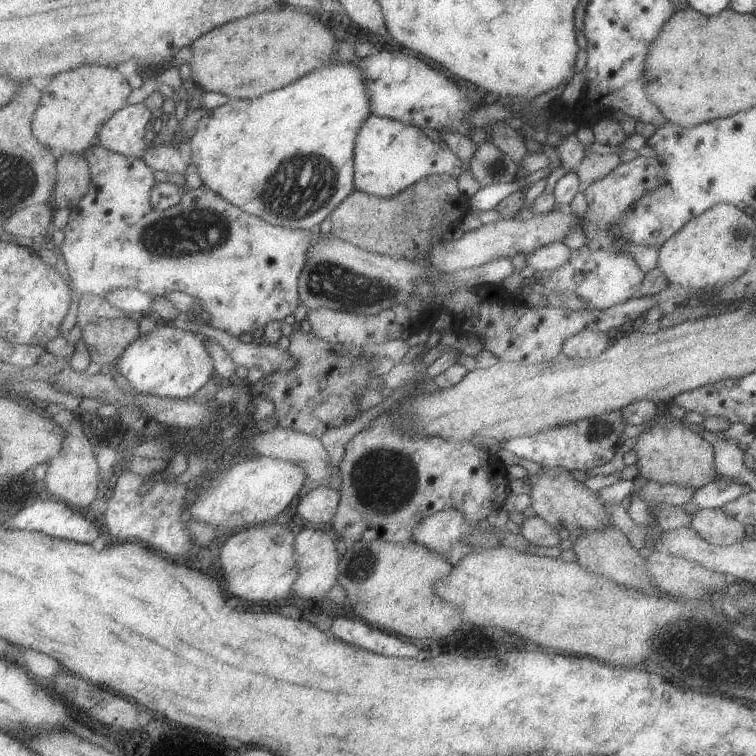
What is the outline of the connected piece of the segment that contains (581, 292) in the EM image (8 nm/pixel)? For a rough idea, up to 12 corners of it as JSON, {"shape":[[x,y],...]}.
{"shape":[[639,156],[584,192],[588,244],[535,271],[589,309],[636,296],[644,273],[611,228],[665,168]]}

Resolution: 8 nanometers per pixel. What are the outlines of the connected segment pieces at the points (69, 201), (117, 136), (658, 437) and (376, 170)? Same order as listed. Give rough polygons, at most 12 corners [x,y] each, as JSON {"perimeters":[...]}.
{"perimeters":[[[87,157],[57,162],[55,203],[75,208],[91,188]],[[127,105],[98,138],[113,152],[143,159],[153,111]],[[657,414],[634,438],[647,481],[697,489],[717,477],[711,443]],[[376,114],[357,136],[357,190],[385,198],[461,157],[418,126]]]}

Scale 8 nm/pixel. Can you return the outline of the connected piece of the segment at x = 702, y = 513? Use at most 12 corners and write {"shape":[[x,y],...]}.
{"shape":[[721,508],[698,509],[688,526],[707,544],[732,545],[744,525]]}

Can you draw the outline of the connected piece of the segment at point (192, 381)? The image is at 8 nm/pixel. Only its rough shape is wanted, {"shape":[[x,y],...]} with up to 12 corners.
{"shape":[[141,334],[114,370],[141,394],[191,398],[216,379],[203,338]]}

